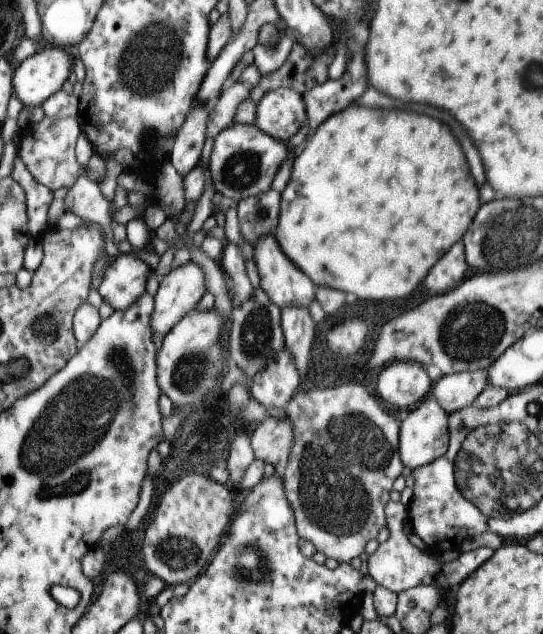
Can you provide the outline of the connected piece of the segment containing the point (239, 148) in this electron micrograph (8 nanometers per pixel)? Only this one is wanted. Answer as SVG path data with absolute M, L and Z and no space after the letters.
M232 124L213 139L208 169L214 190L238 202L270 189L270 183L286 158L285 143L260 132L253 124Z

